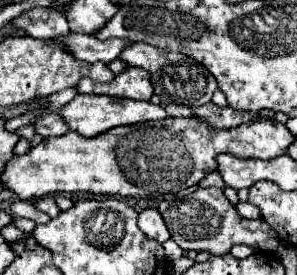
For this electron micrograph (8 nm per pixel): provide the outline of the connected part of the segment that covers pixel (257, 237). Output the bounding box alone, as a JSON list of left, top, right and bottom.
[159,187,280,255]

